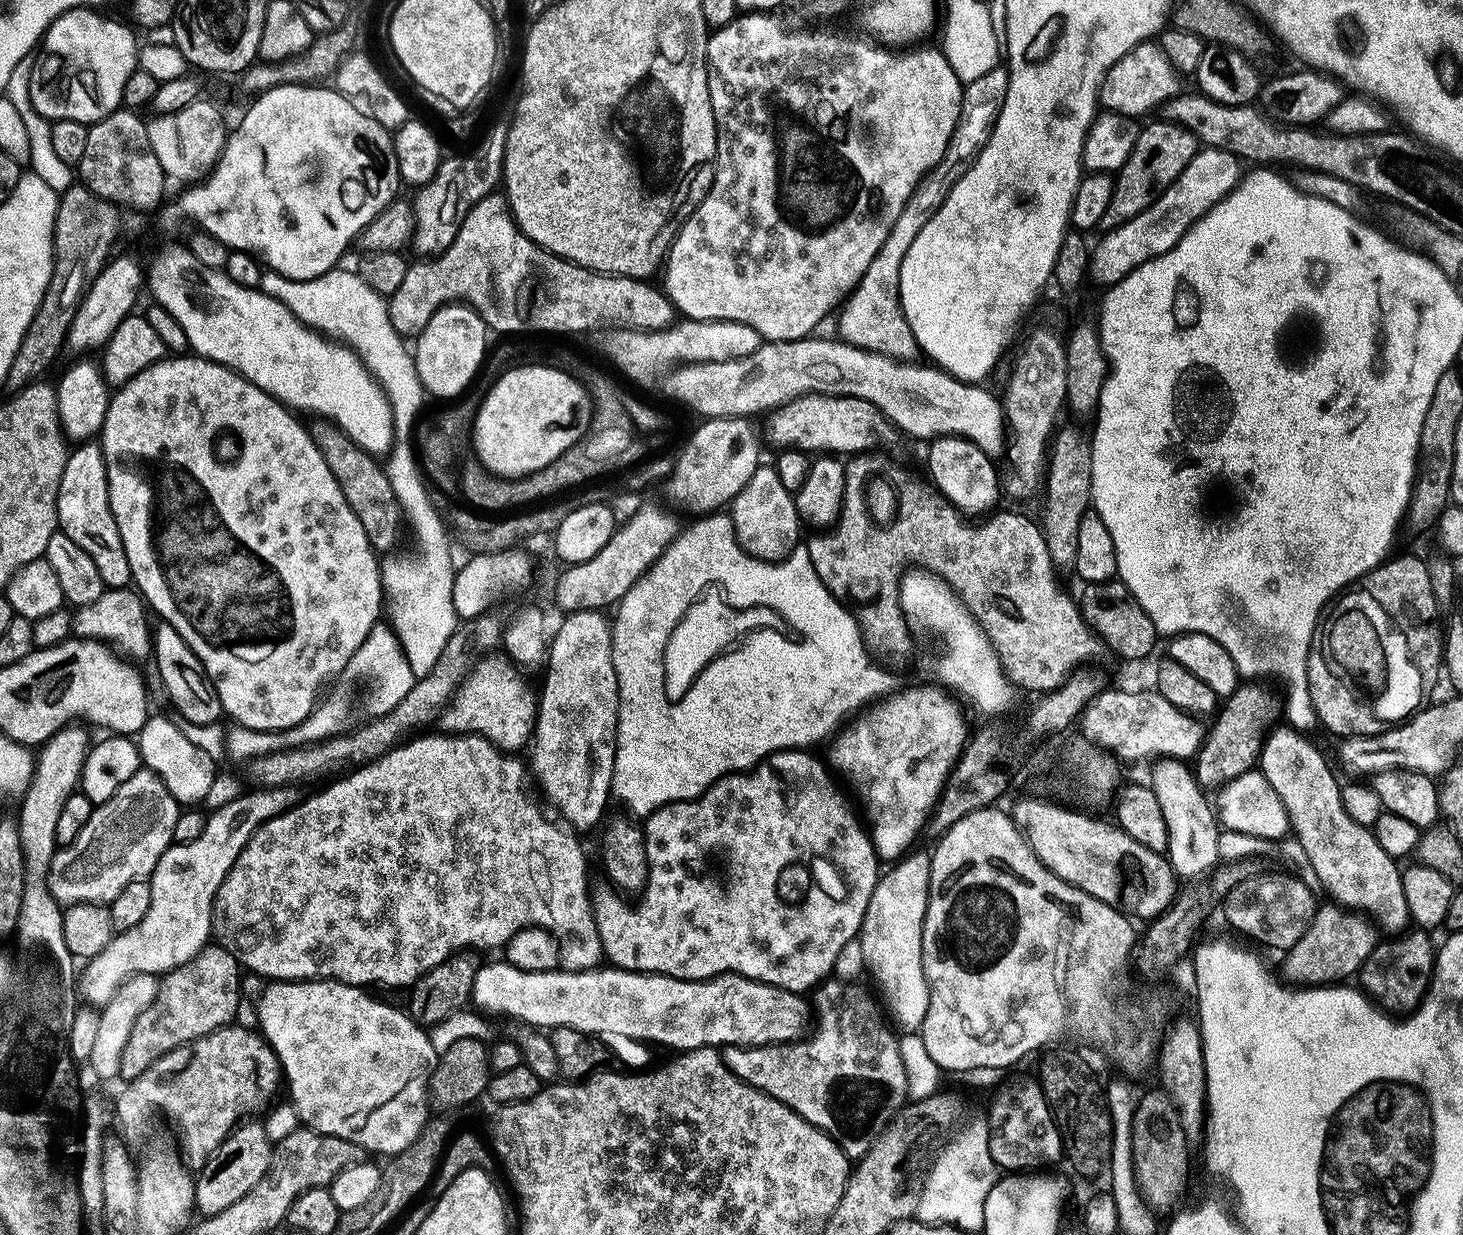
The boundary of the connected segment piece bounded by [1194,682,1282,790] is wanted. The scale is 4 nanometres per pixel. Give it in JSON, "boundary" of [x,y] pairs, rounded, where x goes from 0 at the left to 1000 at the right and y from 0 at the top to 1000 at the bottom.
{"boundary":[[[859,552],[851,553],[843,564],[839,564],[838,569],[833,574],[834,589],[825,594],[820,611],[816,615],[816,626],[818,634],[823,640],[833,640],[843,630],[856,624],[861,619],[862,607],[867,593],[873,585],[876,570],[867,557],[861,557]]]}

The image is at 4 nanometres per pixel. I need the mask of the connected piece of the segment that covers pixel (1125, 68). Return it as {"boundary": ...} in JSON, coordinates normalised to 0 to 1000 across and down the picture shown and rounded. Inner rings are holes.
{"boundary":[[[785,34],[779,36],[770,47],[765,49],[758,57],[755,69],[752,70],[752,83],[758,91],[763,91],[766,94],[780,96],[785,94],[787,90],[795,88],[802,79],[807,77],[808,62],[804,54],[797,47],[797,44],[792,35]]]}

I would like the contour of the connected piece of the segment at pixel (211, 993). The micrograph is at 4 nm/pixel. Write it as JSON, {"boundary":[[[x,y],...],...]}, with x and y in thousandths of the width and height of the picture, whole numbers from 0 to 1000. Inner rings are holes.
{"boundary":[[[143,766],[138,768],[135,776],[133,776],[133,779],[127,779],[127,782],[116,787],[111,791],[107,801],[107,811],[93,823],[92,834],[83,853],[82,874],[92,875],[117,851],[141,840],[141,838],[145,838],[147,835],[150,835],[157,830],[161,830],[163,826],[161,822],[164,819],[164,789],[165,789],[165,785],[164,780],[160,776],[160,772],[157,772],[154,768],[150,766]]]}

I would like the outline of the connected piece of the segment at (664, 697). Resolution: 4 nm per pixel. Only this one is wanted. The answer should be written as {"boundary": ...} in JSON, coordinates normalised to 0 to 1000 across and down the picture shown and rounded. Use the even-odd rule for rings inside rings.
{"boundary":[[[484,416],[476,421],[478,421],[476,424],[465,430],[465,435],[457,443],[453,452],[435,472],[431,481],[428,481],[428,484],[424,487],[420,496],[418,526],[424,556],[424,587],[418,640],[420,647],[424,647],[435,662],[446,661],[450,655],[457,651],[476,648],[494,628],[513,625],[534,611],[557,606],[557,602],[560,602],[563,599],[568,600],[580,584],[594,572],[610,563],[614,557],[610,548],[612,547],[594,528],[584,498],[582,495],[579,496],[577,493],[579,491],[571,486],[570,481],[565,478],[562,468],[559,468],[559,462],[556,462],[556,455],[554,455],[554,445],[552,442],[543,444],[538,453],[519,453],[507,445],[503,437],[503,427],[500,424],[500,417]],[[530,496],[541,496],[541,509]]]}

